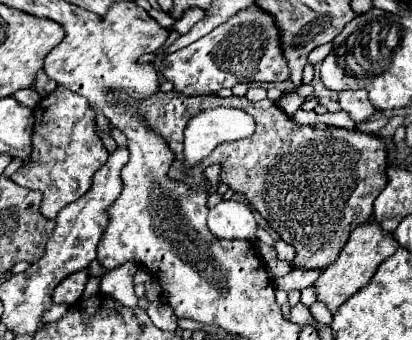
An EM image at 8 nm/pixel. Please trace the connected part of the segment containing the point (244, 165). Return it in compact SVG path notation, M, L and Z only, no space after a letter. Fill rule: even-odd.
M158 92L140 102L138 114L174 150L176 160L170 168L170 178L180 178L190 186L208 190L204 184L204 168L220 164L220 182L228 184L236 194L242 194L278 236L296 248L296 268L328 268L338 258L350 232L370 222L374 200L388 182L388 152L382 138L326 124L296 124L268 98L250 102L238 96L188 98L178 92ZM216 106L232 106L252 114L256 130L244 140L216 146L200 166L196 164L196 168L192 168L194 172L184 172L184 128L192 116Z

